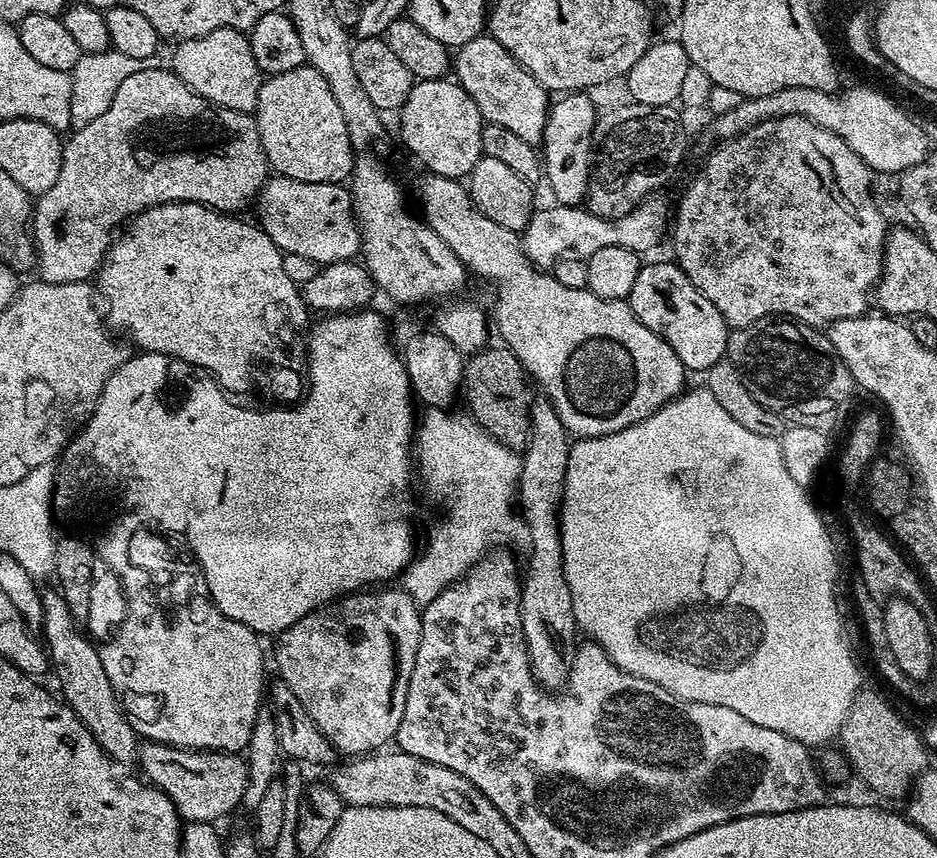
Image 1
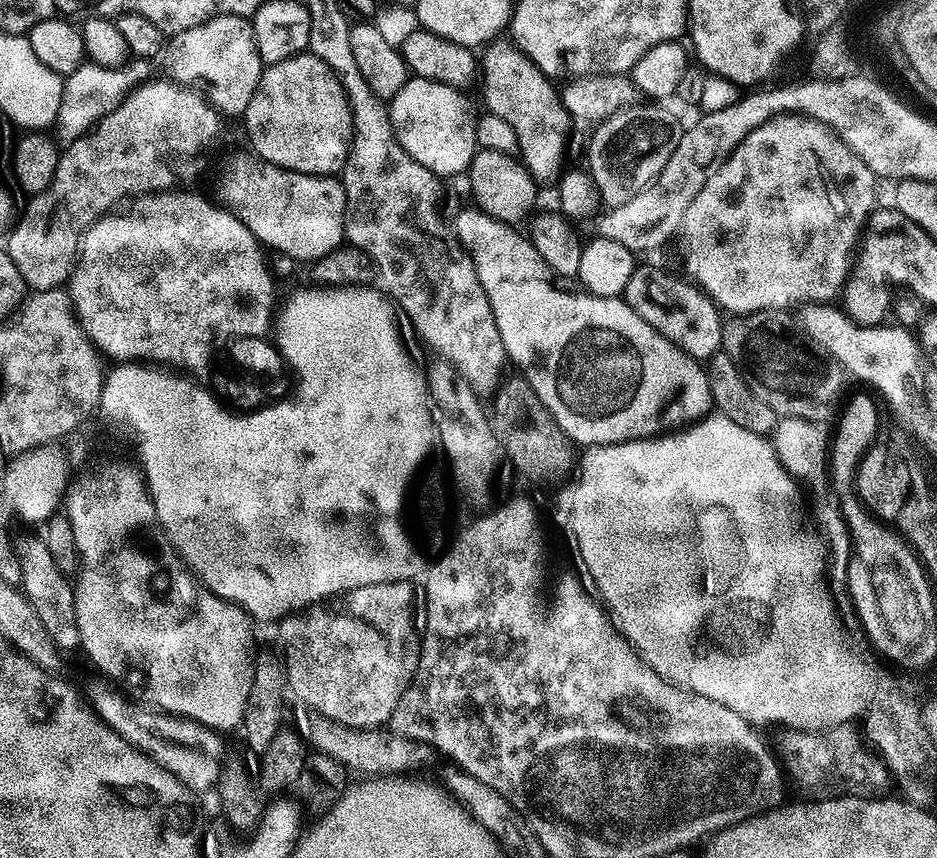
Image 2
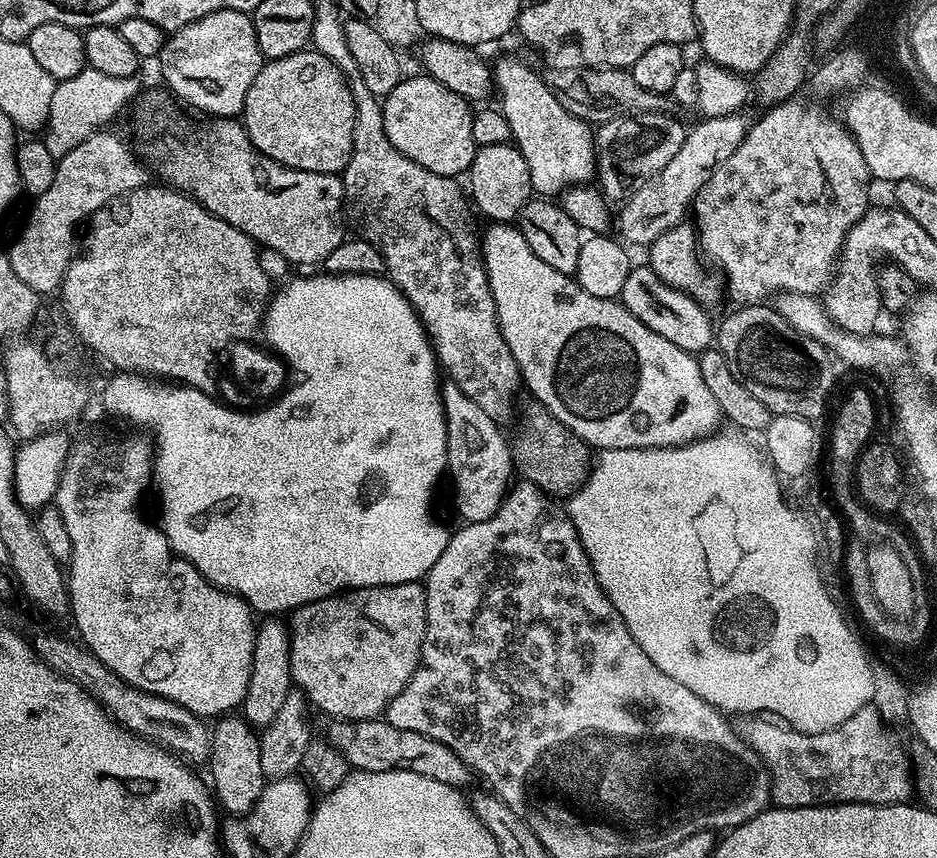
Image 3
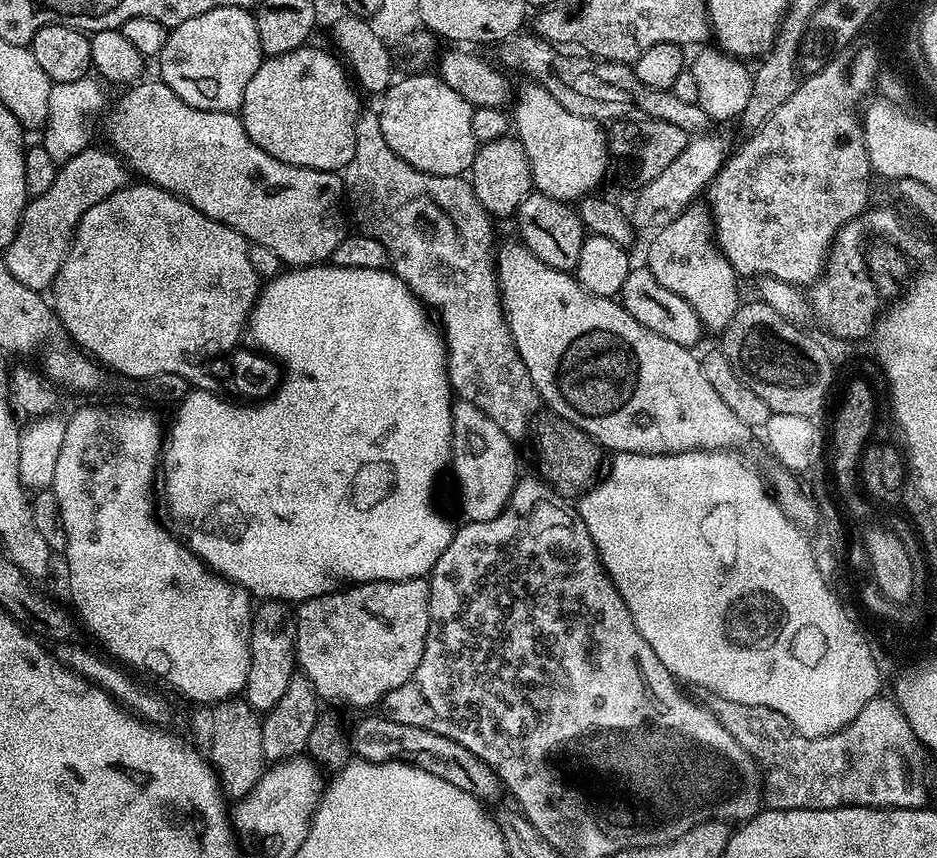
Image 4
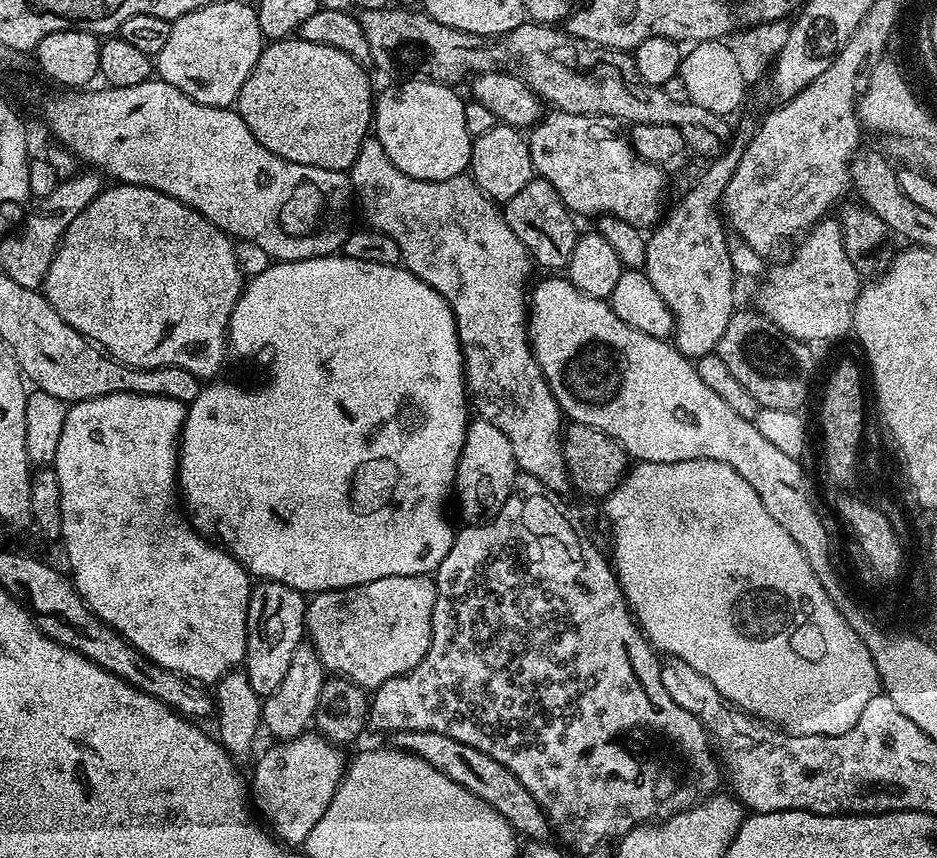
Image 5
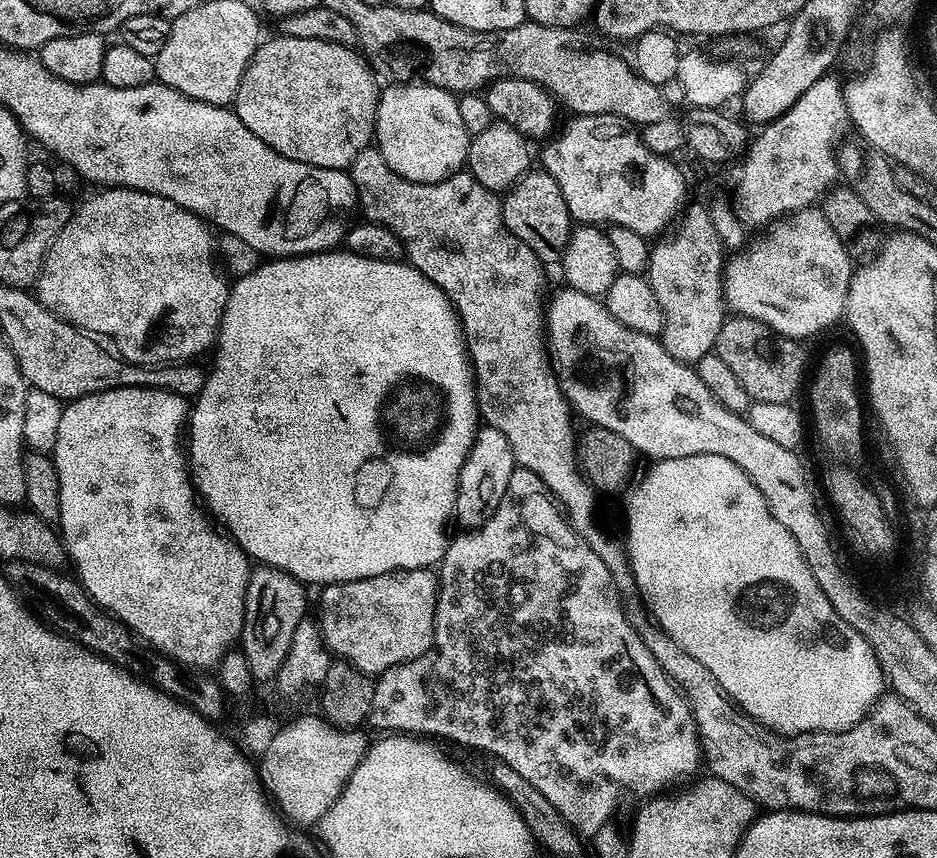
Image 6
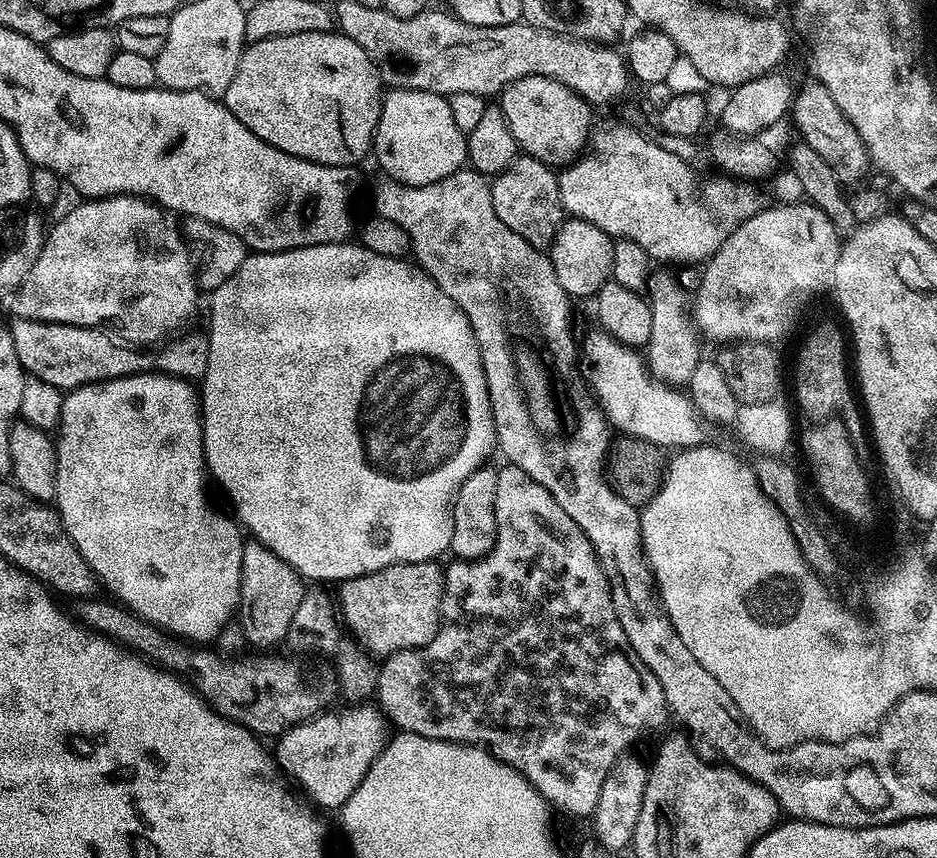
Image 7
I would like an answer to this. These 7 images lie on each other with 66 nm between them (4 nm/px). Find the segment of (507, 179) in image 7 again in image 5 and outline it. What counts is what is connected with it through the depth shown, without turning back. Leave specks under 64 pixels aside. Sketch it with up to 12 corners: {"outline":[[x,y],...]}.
{"outline":[[526,182],[502,211],[539,267],[567,269],[577,221],[558,190]]}

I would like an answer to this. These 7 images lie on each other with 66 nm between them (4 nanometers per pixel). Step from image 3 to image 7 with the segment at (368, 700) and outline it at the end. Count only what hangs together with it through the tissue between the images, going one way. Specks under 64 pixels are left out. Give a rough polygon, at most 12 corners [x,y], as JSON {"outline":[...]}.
{"outline":[[439,563],[339,585],[338,616],[373,657],[440,629]]}

